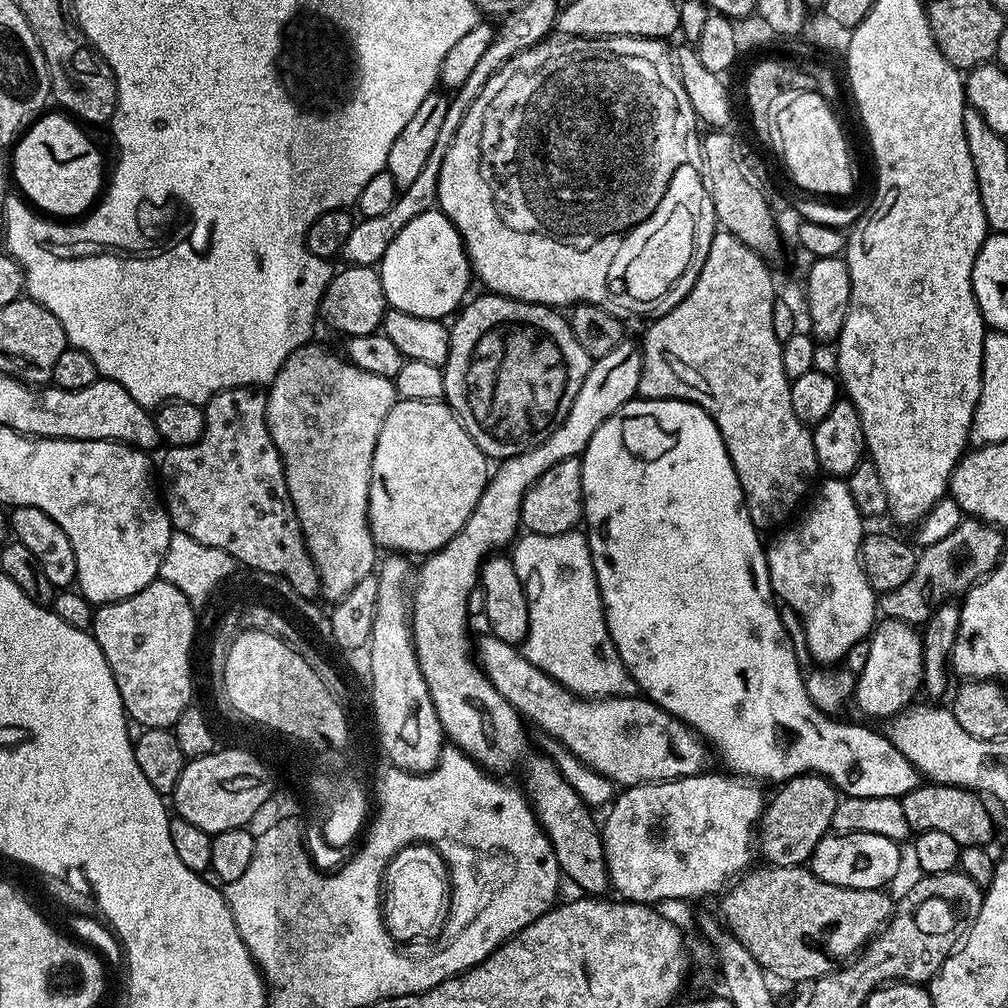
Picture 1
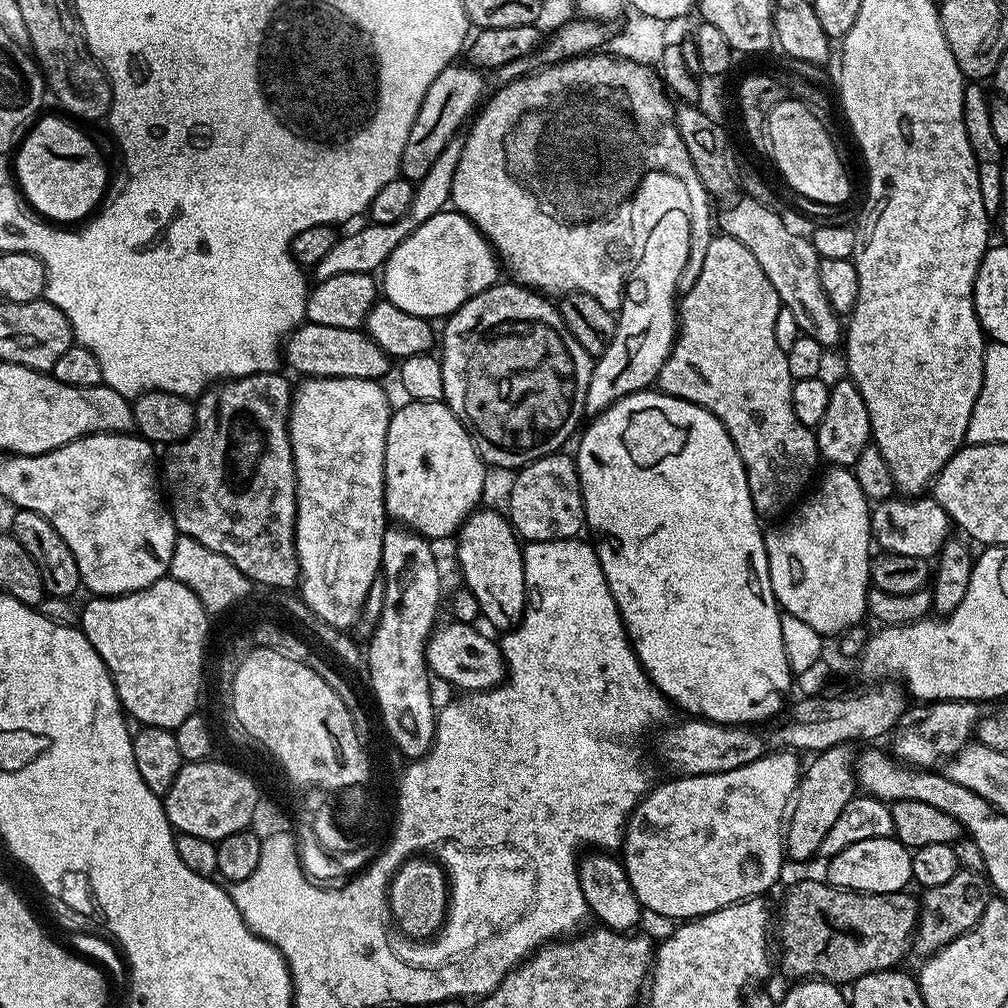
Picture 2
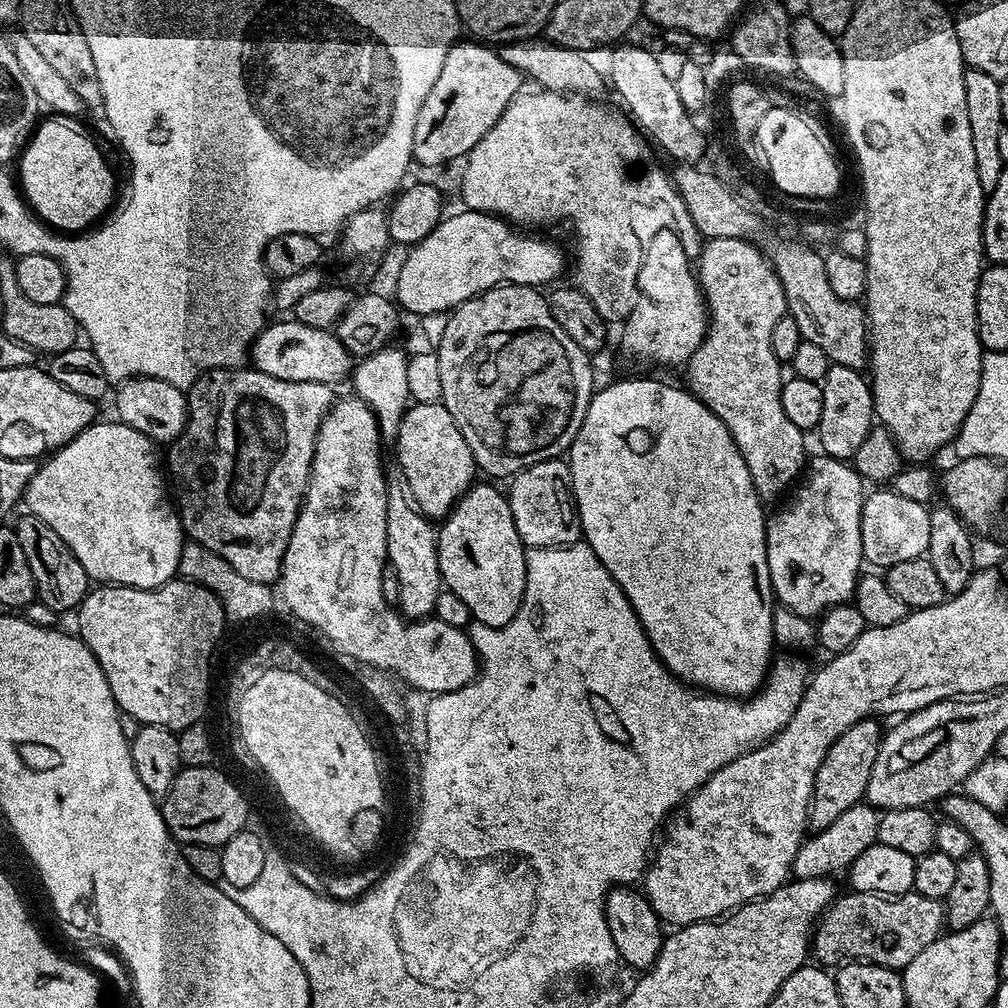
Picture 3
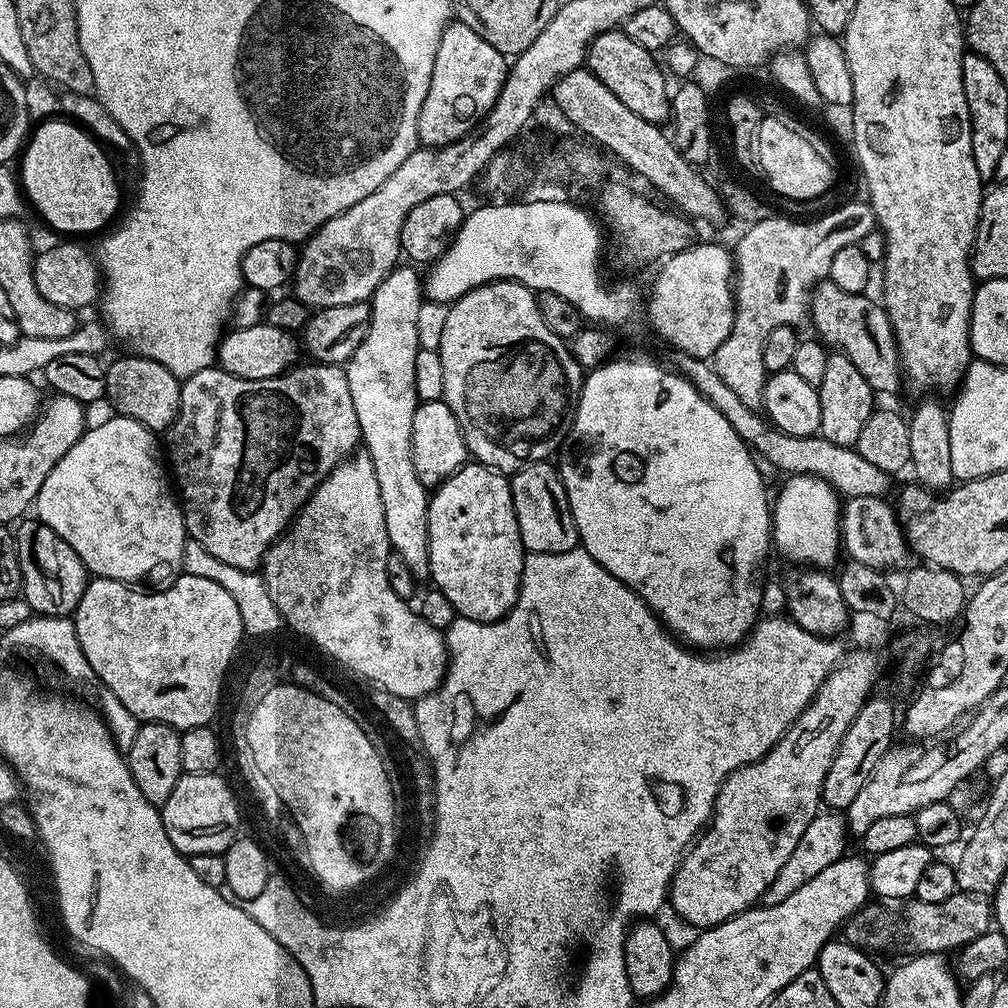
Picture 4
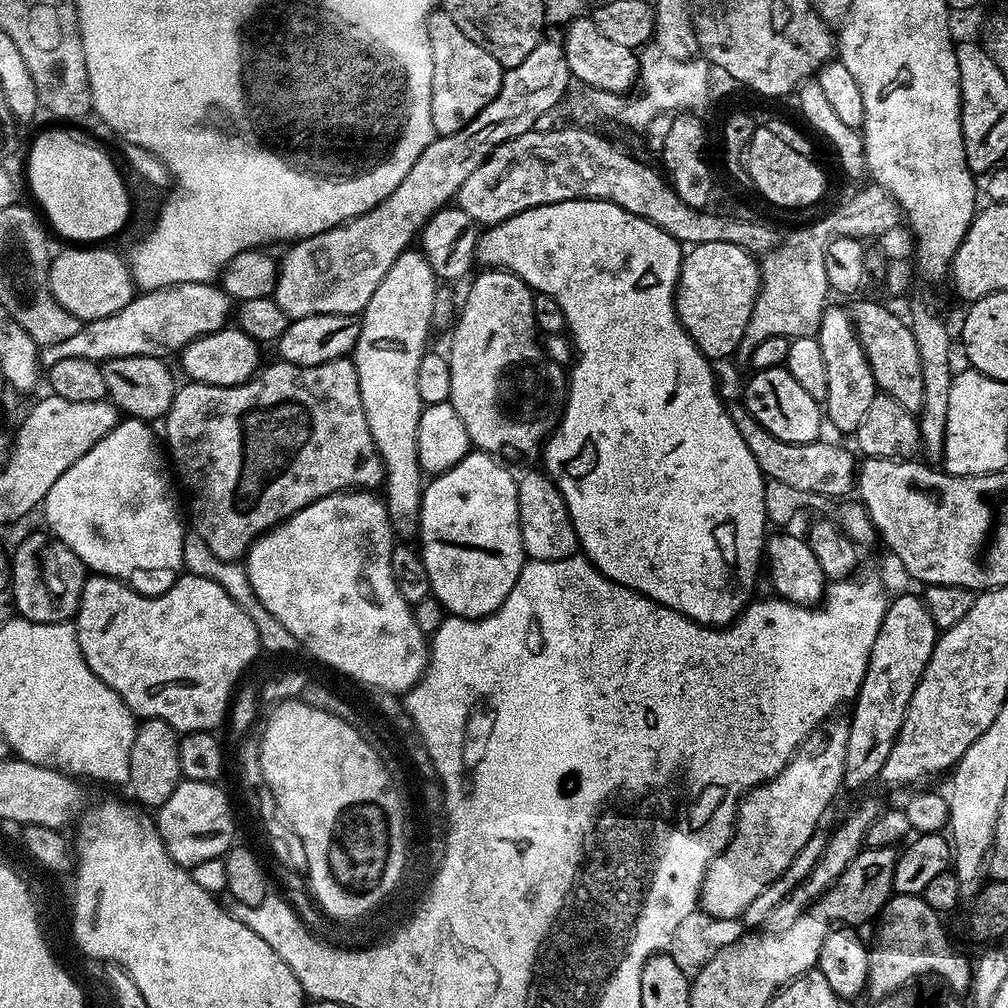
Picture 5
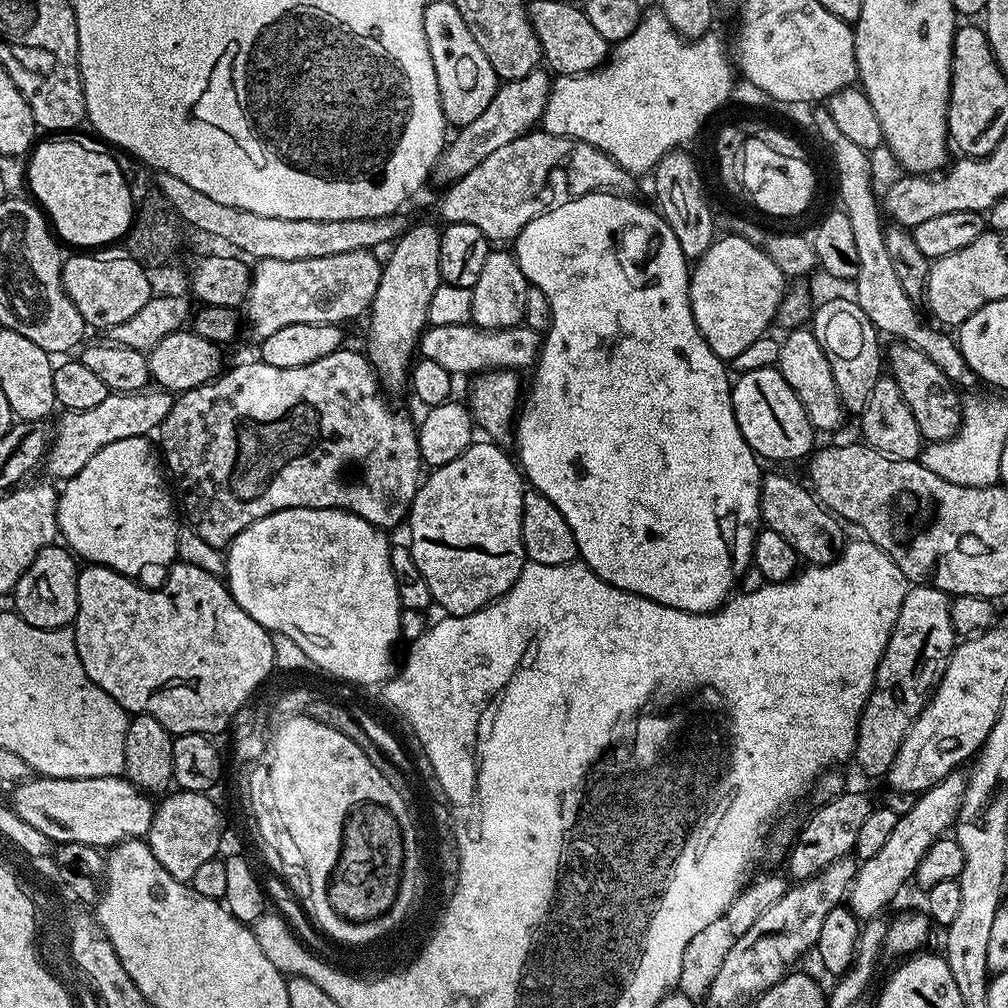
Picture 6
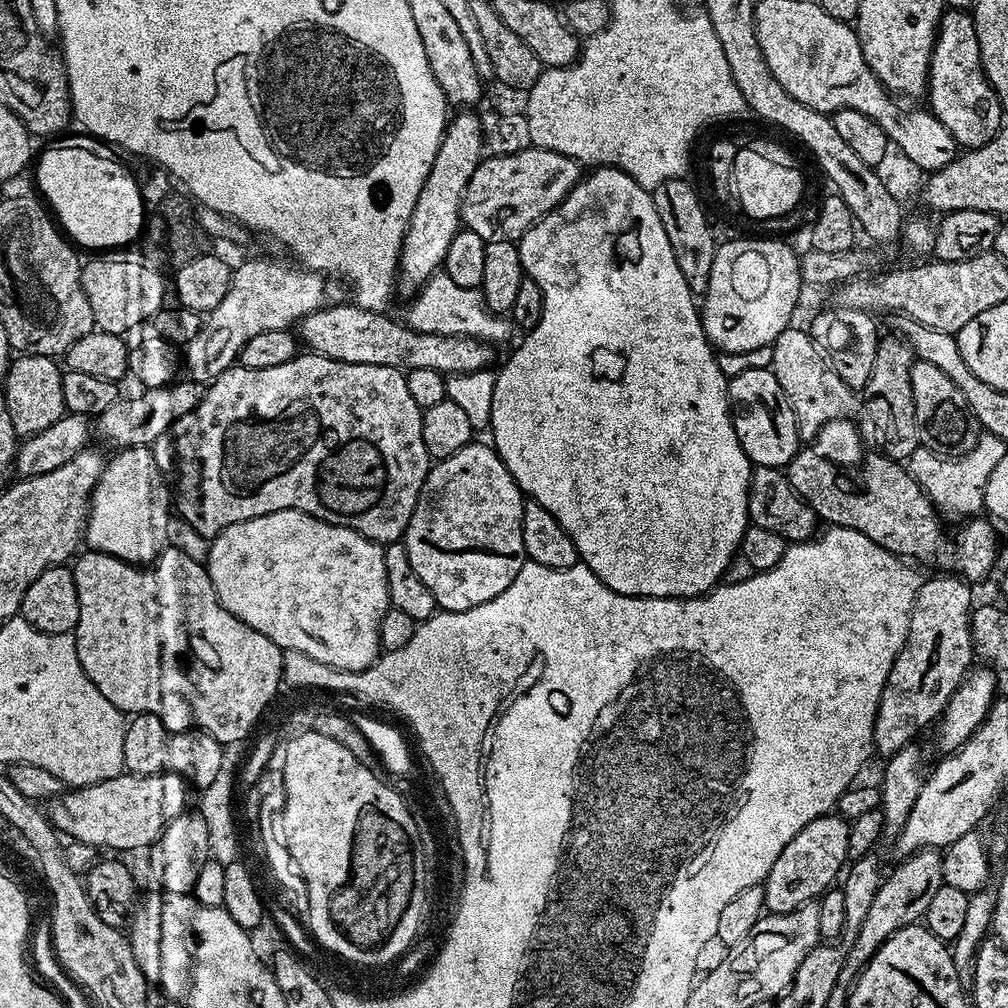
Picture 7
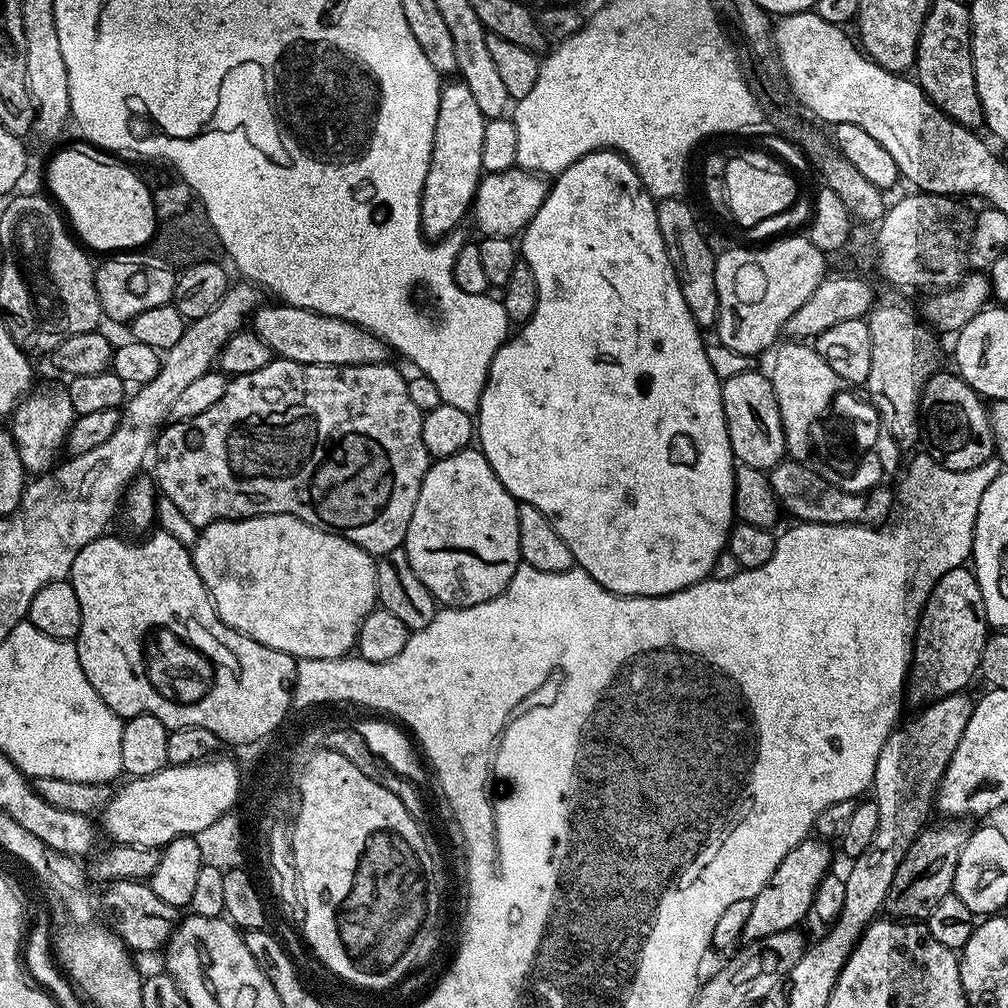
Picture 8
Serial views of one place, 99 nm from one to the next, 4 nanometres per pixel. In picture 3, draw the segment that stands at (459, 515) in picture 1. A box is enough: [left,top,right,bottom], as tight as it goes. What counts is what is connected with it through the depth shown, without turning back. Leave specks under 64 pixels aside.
[394,403,478,518]

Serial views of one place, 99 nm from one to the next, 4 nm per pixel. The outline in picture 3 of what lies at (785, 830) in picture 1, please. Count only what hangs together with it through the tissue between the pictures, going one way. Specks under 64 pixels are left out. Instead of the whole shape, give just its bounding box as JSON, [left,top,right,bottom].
[808,718,882,830]

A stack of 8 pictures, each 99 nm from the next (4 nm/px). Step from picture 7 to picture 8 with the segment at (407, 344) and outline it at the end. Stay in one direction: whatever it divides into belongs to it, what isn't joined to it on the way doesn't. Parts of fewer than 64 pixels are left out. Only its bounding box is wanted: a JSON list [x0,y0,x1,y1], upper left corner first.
[252,303,390,365]

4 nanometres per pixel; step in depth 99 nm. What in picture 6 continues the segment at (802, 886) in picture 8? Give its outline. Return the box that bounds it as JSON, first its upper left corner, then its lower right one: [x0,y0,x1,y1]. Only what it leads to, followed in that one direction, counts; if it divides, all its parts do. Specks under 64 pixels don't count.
[787,790,874,882]

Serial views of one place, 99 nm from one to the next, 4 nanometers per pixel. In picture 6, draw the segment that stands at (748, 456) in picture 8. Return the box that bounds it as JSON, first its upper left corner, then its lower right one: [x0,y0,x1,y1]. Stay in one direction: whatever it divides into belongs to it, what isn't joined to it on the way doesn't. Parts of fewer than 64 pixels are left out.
[732,368,814,461]

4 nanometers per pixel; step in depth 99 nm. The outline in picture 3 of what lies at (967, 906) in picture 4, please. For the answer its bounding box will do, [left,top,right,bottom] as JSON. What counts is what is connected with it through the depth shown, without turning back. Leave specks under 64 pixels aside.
[810,890,945,970]

